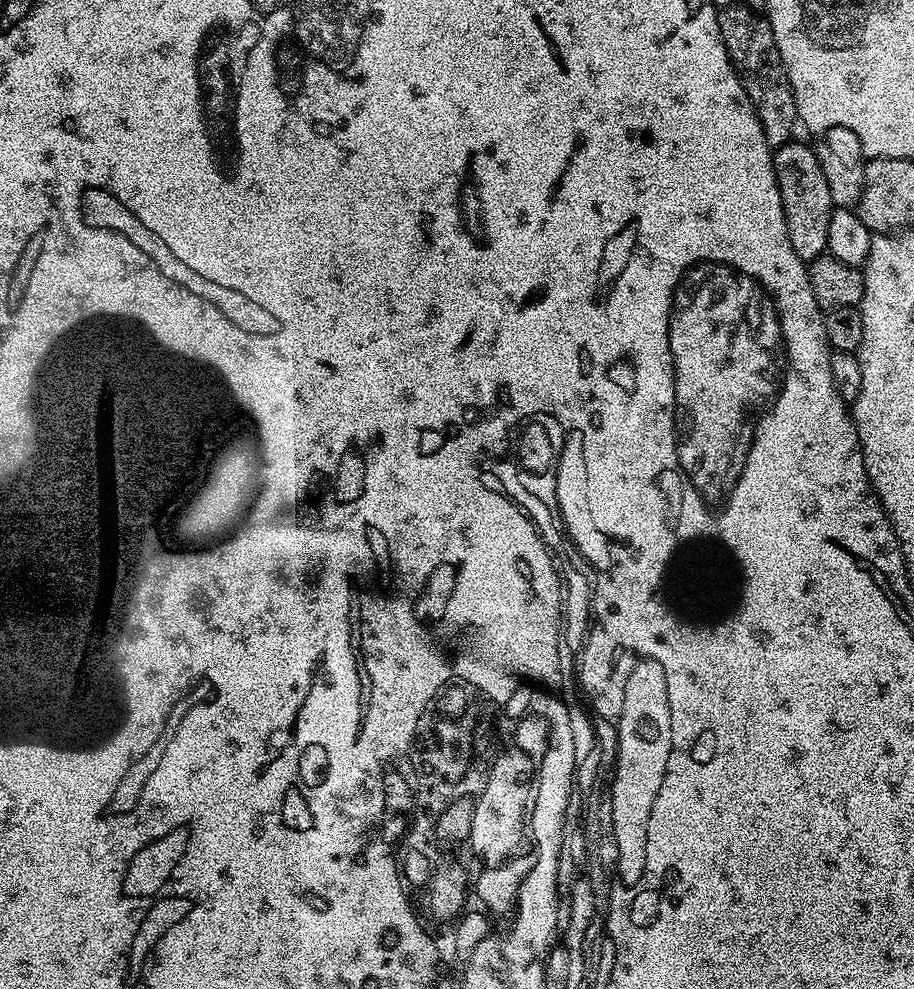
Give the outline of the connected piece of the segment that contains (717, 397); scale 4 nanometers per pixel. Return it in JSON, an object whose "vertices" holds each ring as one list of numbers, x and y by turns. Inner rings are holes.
{"vertices":[[713,260,710,268,712,268,712,288,692,288,689,292,681,291,679,293,678,306,673,307,672,314,668,318,668,349,672,351,672,369,676,375,674,394,676,395,676,453,678,454,678,462,681,470,686,474,686,478,694,486,694,490,698,490,704,501,712,507,712,516,720,516,720,512,724,512,724,508,728,508,728,504,732,504,732,496,736,496,736,488,740,488,740,480,744,480,744,472,748,472,748,460,752,460,752,448,756,448,756,444,760,444,760,440,768,440,768,432,772,432,772,428,776,428,776,412,780,412,780,400,784,400,784,388,788,388,788,376,792,376,792,348,788,348,788,320,780,320,780,300,776,300,776,292,772,292,772,288,768,288,768,284,764,284,764,280,760,280,760,276,752,276,752,272,748,272,748,268,740,268,740,264,730,266,730,262]]}

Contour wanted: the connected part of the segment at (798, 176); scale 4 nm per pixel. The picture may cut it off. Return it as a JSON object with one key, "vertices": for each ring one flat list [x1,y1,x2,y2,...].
{"vertices":[[789,142,775,149,772,165,782,198,790,246,794,246,794,254,798,254,800,260,811,262,827,253,826,229,830,227,834,205,830,198,830,185,826,182,826,174,822,174,822,162,818,162,815,147,811,143,796,143]]}

